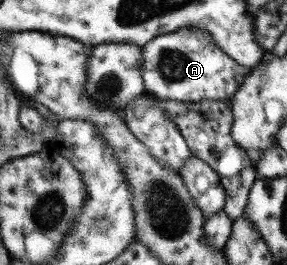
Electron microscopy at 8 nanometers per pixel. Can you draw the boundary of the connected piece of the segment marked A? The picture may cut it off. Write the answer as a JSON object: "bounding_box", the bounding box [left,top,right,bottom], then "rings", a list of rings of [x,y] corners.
{"bounding_box":[140,27,251,102],"rings":[[[187,27],[158,35],[140,46],[141,79],[144,92],[160,100],[198,102],[201,100],[226,100],[251,73],[225,55],[206,31]]]}

